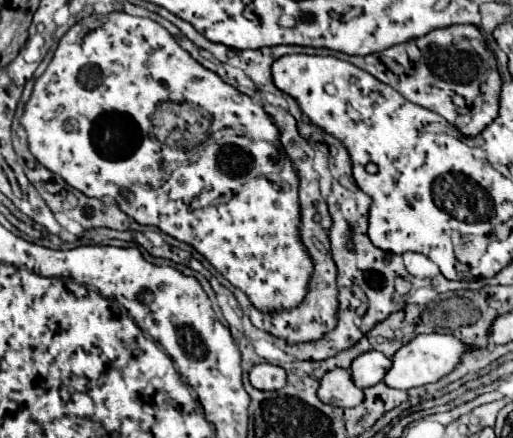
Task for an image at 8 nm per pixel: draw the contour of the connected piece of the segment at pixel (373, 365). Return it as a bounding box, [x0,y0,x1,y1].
[350,351,392,389]

